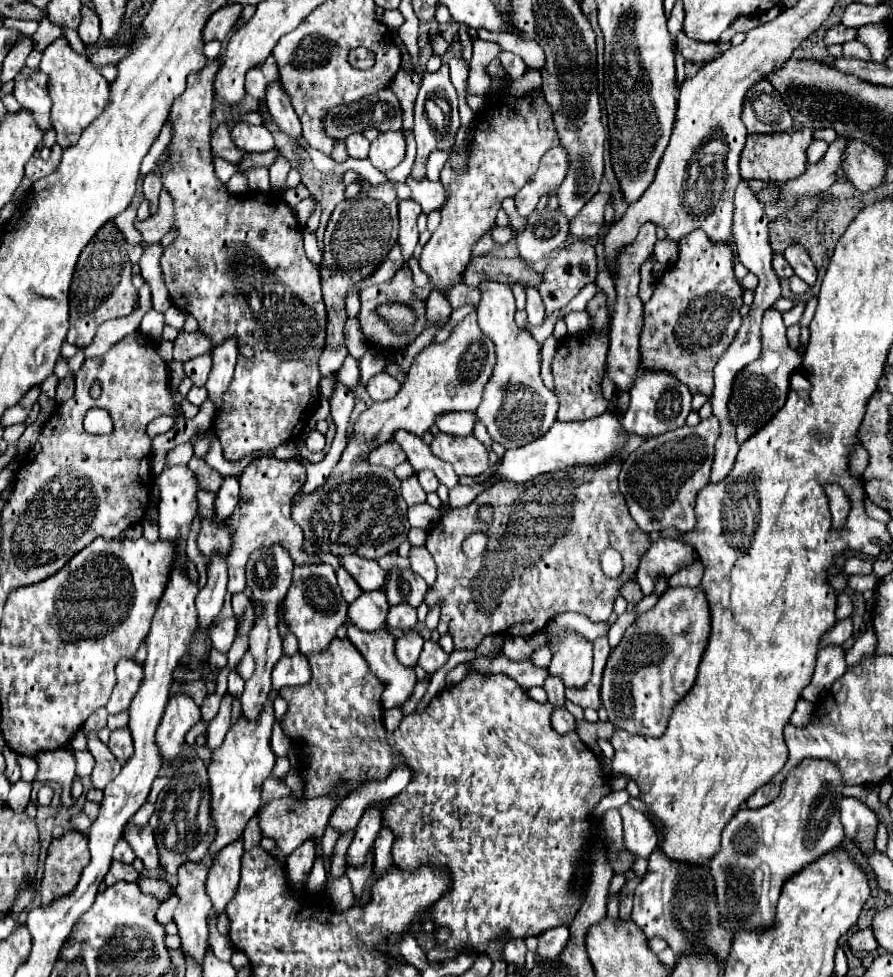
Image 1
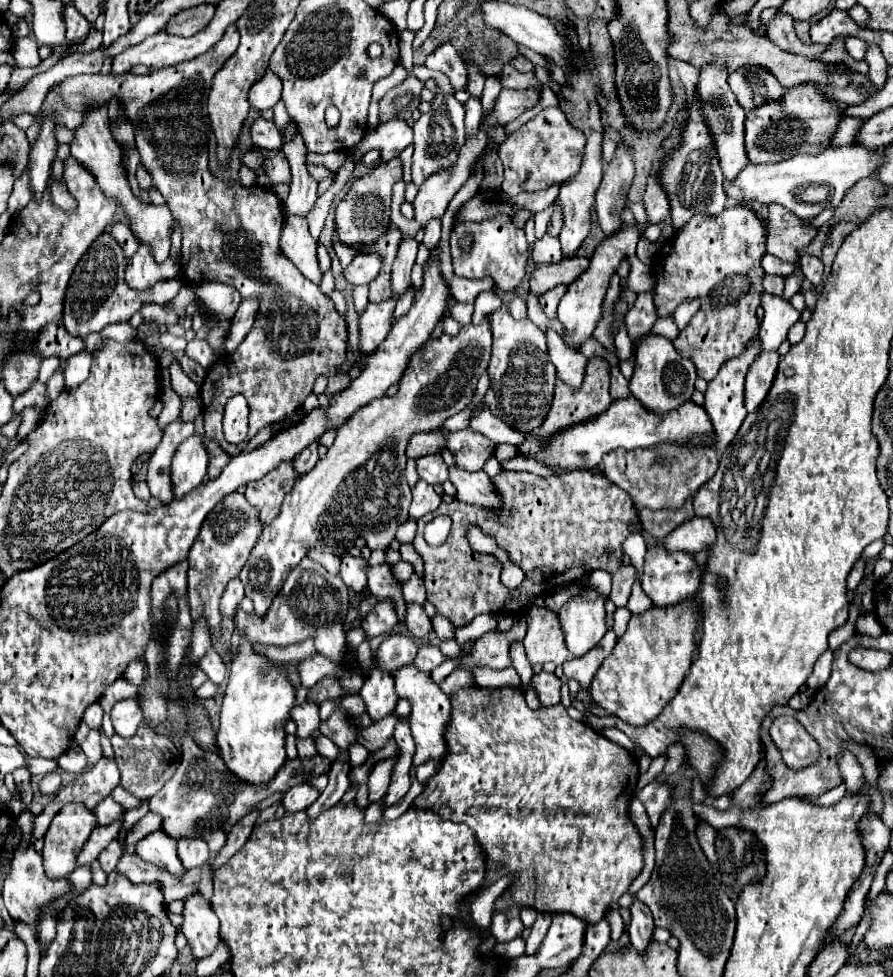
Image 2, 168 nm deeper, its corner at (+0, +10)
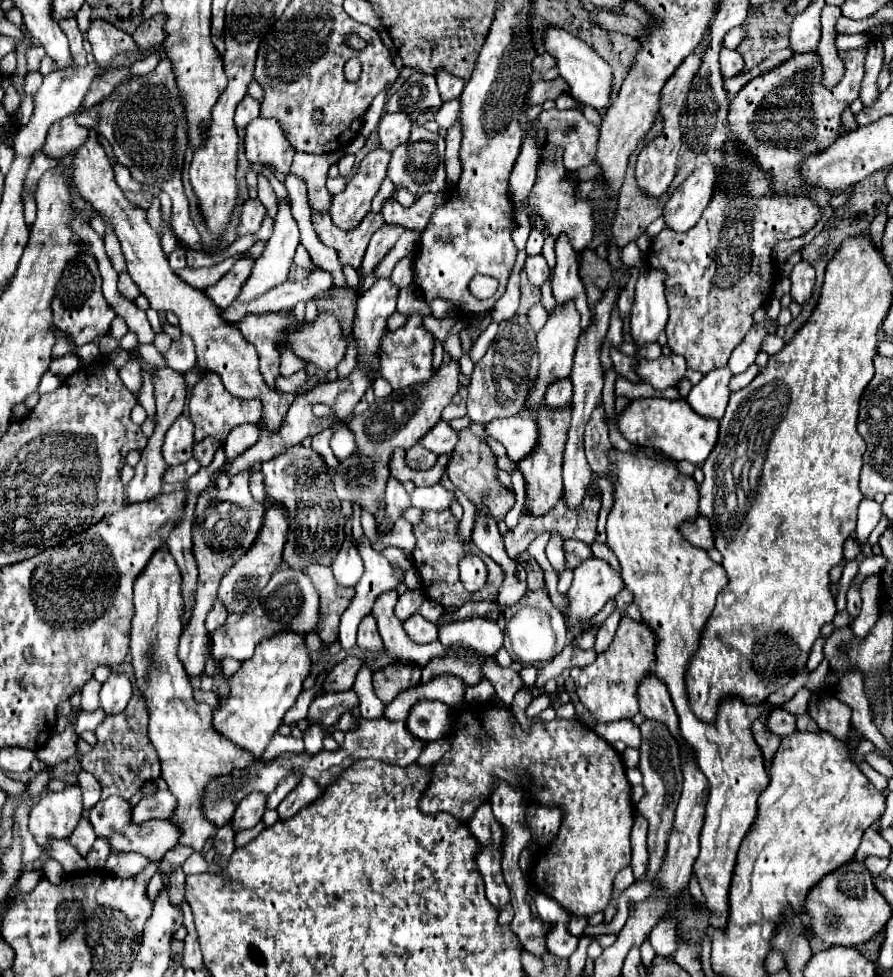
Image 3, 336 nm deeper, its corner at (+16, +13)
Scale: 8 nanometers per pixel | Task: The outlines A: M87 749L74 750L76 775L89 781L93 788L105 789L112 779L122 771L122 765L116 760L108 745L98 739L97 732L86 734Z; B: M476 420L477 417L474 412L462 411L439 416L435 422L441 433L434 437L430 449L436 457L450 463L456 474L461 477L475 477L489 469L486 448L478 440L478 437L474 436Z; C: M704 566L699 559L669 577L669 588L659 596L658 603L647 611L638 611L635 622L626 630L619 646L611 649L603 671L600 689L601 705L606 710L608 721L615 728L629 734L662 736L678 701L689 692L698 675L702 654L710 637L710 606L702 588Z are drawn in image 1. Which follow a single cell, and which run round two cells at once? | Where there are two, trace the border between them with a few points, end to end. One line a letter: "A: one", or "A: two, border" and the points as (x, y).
A: two, border (86, 749), (94, 759), (94, 766), (89, 781)
B: two, border (441, 433), (457, 435), (473, 435)
C: two, border (669, 587), (684, 586), (699, 587)

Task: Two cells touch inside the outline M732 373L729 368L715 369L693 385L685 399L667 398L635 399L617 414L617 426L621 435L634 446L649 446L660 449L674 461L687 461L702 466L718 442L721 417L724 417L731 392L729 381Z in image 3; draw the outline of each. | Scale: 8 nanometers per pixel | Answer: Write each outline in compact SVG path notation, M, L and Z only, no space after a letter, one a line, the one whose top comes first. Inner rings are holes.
M729 368L715 369L693 385L690 394L685 397L696 413L709 419L721 420L731 392L729 381L732 373Z
M642 398L635 399L617 414L617 426L621 435L634 446L660 449L674 461L687 461L702 466L718 442L720 420L709 419L690 407L686 399Z

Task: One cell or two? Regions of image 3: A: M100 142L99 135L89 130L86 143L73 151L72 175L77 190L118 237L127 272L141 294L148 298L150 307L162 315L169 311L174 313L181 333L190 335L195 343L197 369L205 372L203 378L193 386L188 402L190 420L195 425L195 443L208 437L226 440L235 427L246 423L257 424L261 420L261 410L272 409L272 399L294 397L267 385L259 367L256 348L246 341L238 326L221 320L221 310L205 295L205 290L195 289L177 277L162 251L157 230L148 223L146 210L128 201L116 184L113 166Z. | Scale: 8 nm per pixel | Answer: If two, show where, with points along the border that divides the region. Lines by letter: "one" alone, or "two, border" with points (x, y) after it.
A: two, border (205, 372), (214, 372), (223, 386), (234, 396), (258, 399), (262, 408)

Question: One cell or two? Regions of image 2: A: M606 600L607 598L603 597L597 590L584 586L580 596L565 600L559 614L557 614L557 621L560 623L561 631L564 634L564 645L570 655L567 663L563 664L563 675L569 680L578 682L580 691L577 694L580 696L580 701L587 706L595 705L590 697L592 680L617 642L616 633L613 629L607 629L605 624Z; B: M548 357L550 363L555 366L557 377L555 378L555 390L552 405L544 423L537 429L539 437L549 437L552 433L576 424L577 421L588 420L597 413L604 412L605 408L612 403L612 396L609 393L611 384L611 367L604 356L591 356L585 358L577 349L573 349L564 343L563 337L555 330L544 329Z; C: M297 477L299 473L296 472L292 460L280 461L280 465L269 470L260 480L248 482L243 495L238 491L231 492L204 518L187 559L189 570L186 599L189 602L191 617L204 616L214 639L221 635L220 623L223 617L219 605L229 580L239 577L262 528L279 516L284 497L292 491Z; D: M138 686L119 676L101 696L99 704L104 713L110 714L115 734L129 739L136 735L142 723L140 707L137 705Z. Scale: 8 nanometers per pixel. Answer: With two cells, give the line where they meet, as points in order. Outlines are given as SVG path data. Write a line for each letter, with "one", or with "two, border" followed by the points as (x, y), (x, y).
A: two, border (607, 629), (592, 651), (578, 657), (570, 657)
B: two, border (587, 359), (579, 385), (569, 385), (557, 378)
C: two, border (243, 494), (244, 498), (255, 509), (256, 519), (262, 527)
D: two, border (136, 697), (133, 696), (120, 700), (111, 708), (110, 713)

